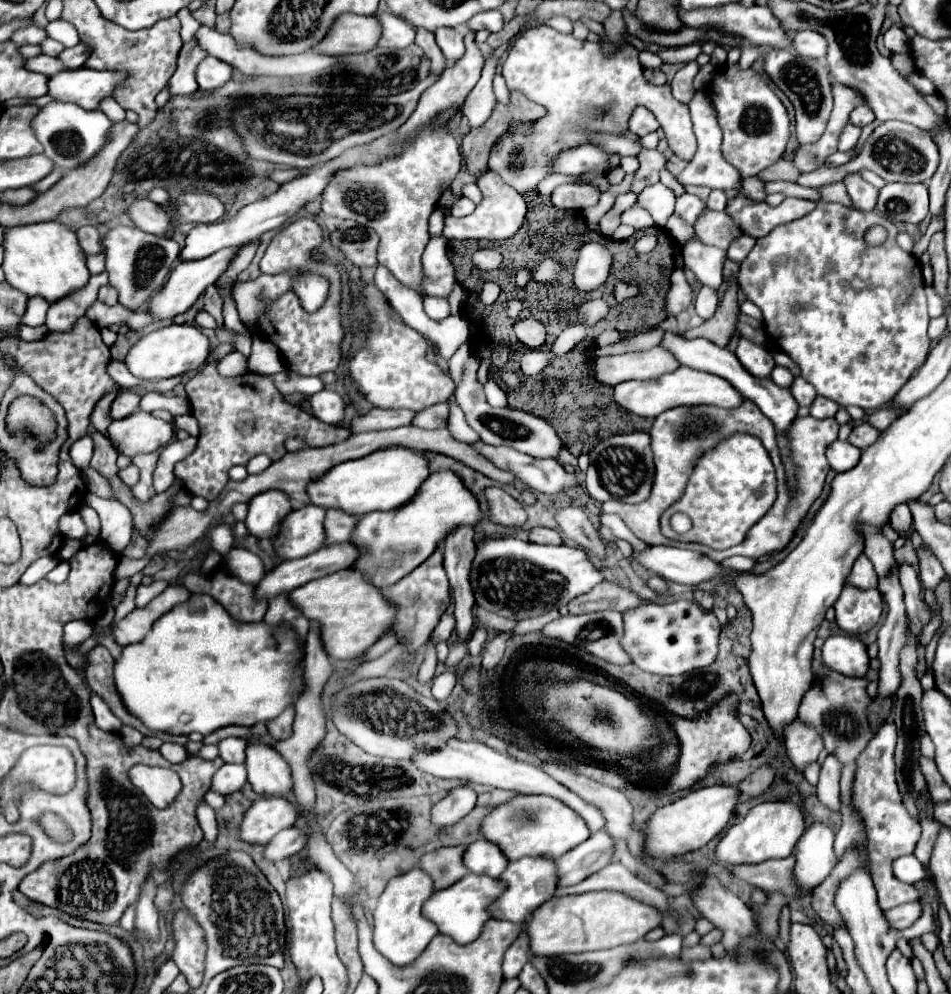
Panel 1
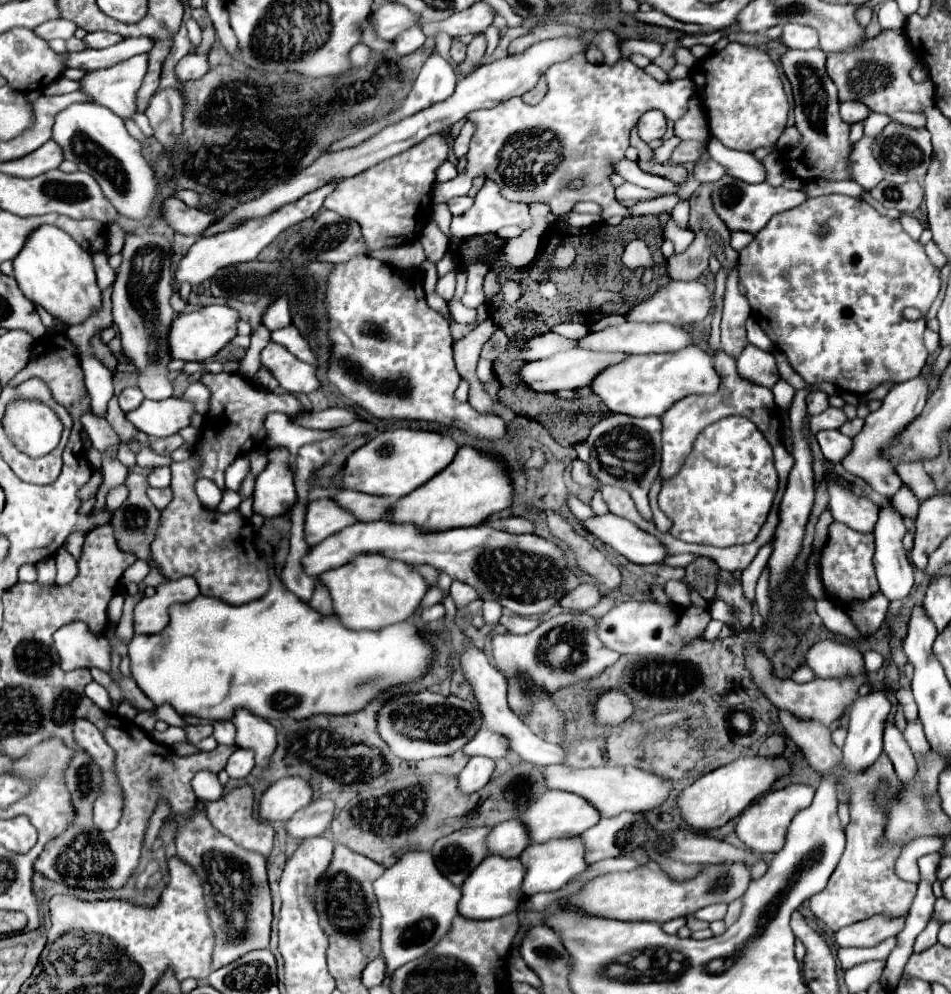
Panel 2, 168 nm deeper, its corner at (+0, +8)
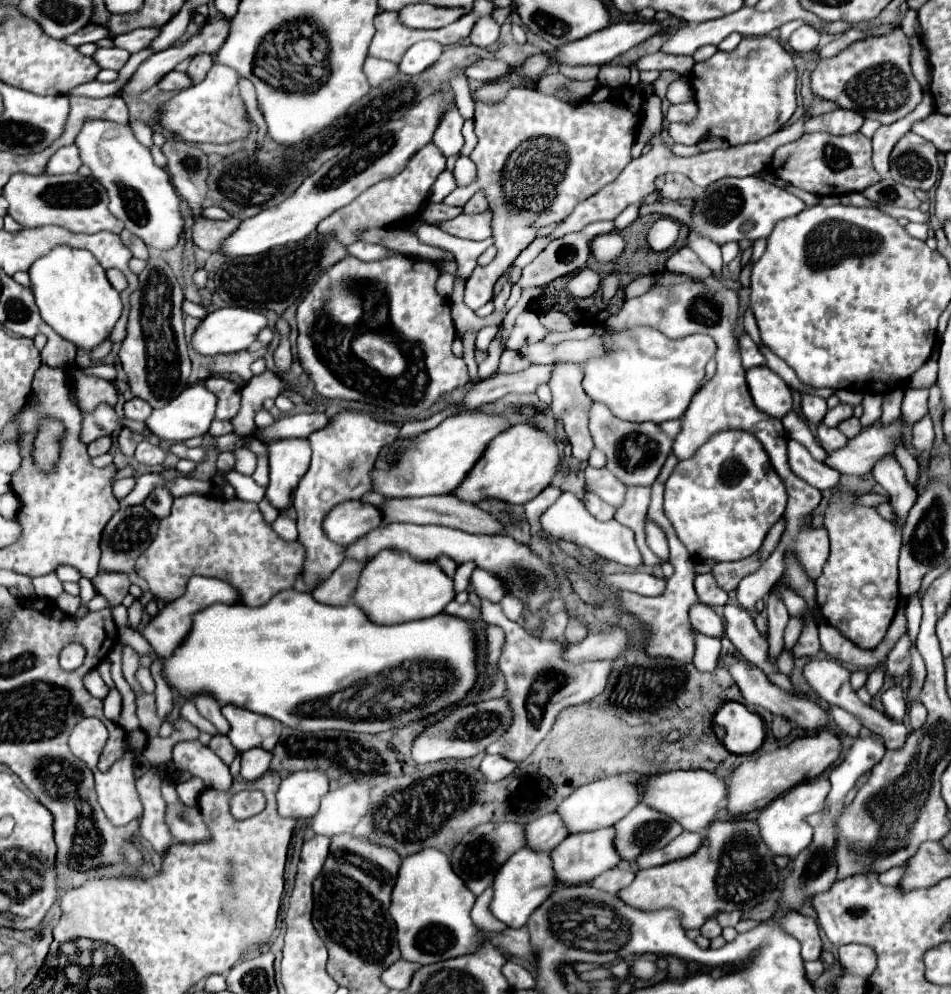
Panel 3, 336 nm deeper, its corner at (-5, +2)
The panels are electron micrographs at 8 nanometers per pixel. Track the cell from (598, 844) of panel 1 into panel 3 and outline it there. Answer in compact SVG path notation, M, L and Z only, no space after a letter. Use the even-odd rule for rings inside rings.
M638 804L628 816L618 820L614 826L614 848L620 860L636 860L642 852L650 850L650 832L652 832L652 850L664 848L672 842L682 826L670 816Z

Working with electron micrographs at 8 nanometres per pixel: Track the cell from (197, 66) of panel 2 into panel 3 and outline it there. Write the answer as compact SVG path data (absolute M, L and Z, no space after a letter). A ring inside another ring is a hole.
M172 70L168 72L160 82L158 86L162 90L184 90L184 88L190 88L194 82L192 78L188 76L188 72L178 72L178 70Z

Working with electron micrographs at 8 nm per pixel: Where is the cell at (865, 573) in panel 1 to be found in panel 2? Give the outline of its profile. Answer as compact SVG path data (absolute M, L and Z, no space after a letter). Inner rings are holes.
M833 522L829 526L829 538L821 550L821 560L819 560L821 582L823 582L827 598L831 598L837 604L869 600L879 590L877 578L875 578L875 568L873 568L873 552L875 552L873 532L859 534L851 528L847 528L845 524Z

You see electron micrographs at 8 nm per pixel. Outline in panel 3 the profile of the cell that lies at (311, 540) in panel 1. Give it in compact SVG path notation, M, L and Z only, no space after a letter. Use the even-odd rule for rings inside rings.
M354 500L334 506L326 514L326 520L322 520L322 530L326 530L326 536L332 542L348 546L356 538L378 528L380 524L382 524L382 516L376 506Z

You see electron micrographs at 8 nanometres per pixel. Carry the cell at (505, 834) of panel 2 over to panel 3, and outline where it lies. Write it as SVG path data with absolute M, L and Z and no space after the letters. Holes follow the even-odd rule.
M546 814L538 820L526 824L526 848L534 848L534 852L550 852L568 836L558 814Z

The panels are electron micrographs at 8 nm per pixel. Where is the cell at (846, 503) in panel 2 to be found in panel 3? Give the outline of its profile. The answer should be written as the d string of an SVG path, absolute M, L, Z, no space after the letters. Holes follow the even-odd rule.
M788 440L788 460L794 474L802 476L802 480L818 490L830 490L830 486L836 488L840 484L840 472L816 462L810 452L796 440Z

